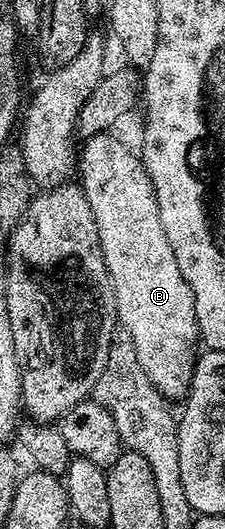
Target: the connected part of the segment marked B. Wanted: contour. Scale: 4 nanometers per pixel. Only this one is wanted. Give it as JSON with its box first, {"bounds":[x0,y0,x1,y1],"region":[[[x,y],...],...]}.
{"bounds":[77,132,201,400],"region":[[[111,132],[98,134],[82,143],[77,158],[77,178],[89,200],[89,208],[93,208],[93,220],[97,220],[97,236],[115,293],[118,325],[122,333],[133,340],[137,360],[141,360],[145,376],[149,376],[159,393],[168,400],[183,400],[191,389],[191,377],[195,371],[195,345],[198,347],[201,342],[193,292],[189,284],[185,284],[185,276],[181,276],[181,268],[177,268],[177,256],[173,256],[173,248],[169,248],[169,239],[165,237],[165,228],[161,228],[157,196],[142,157],[136,151],[134,154],[121,139],[113,135]]]}

